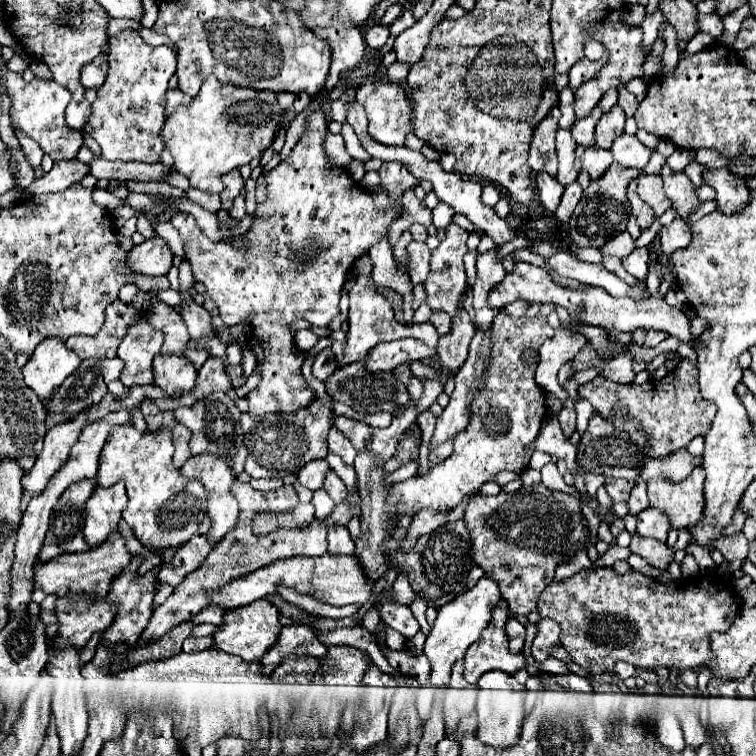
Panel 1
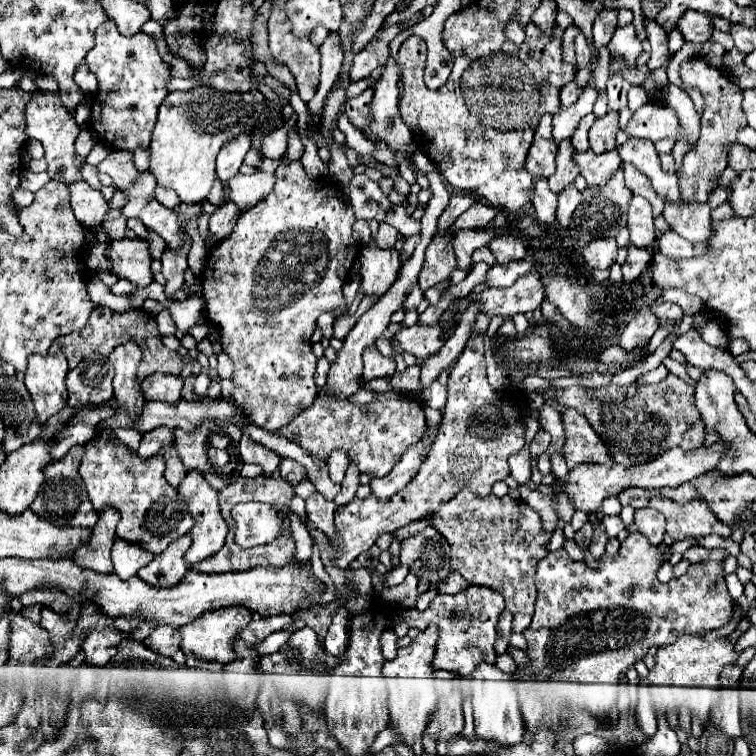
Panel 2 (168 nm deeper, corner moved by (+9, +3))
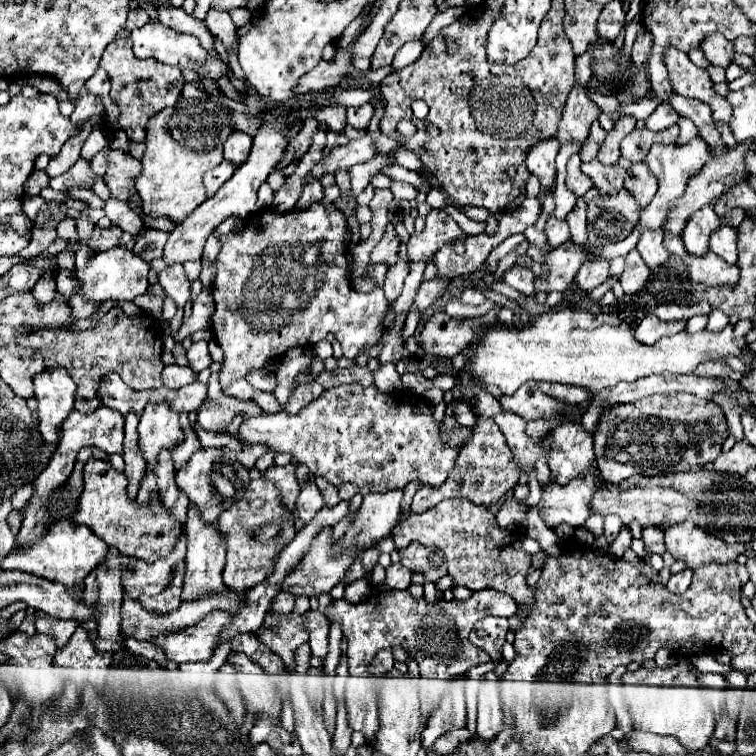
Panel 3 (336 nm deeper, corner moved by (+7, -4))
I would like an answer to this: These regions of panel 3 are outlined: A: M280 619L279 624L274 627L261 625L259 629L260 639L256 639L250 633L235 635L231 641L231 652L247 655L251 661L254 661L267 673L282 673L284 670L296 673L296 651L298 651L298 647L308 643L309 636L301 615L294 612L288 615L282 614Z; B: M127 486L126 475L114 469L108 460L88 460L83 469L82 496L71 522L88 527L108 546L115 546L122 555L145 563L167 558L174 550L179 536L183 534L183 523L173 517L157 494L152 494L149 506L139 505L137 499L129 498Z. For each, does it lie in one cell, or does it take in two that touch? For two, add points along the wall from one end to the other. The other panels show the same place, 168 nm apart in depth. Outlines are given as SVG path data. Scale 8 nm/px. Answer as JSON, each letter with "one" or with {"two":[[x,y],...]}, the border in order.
{"A":{"two":[[258,640],[263,642],[282,661],[282,664],[287,669]]},"B":"one"}

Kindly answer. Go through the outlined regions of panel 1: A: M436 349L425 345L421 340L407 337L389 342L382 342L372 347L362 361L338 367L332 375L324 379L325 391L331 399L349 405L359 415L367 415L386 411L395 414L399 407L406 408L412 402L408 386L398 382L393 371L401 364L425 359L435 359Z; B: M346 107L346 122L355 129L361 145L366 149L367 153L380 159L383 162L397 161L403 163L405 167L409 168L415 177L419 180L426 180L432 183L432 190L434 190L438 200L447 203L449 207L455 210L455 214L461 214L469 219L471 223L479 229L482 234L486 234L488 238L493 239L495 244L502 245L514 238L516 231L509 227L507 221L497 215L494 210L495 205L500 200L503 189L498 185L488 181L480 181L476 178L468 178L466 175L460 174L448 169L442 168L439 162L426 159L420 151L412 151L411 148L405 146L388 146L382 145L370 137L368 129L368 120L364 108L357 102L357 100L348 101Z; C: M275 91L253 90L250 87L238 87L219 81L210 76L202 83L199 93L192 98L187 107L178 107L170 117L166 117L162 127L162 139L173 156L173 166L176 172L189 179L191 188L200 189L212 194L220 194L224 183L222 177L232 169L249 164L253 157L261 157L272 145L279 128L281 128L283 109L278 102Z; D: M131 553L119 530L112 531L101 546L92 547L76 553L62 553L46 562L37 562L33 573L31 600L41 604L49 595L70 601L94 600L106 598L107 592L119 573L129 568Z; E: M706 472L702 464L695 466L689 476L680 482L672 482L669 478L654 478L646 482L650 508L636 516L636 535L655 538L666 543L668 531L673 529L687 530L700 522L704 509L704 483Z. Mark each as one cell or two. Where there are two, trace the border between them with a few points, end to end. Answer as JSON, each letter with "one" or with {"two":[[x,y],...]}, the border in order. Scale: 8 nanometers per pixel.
{"A":{"two":[[364,360],[363,365],[370,371],[392,372]]},"B":{"two":[[483,181],[480,200],[485,205],[493,208]]},"C":"one","D":"one","E":{"two":[[650,508],[653,507],[660,510],[672,527]]}}

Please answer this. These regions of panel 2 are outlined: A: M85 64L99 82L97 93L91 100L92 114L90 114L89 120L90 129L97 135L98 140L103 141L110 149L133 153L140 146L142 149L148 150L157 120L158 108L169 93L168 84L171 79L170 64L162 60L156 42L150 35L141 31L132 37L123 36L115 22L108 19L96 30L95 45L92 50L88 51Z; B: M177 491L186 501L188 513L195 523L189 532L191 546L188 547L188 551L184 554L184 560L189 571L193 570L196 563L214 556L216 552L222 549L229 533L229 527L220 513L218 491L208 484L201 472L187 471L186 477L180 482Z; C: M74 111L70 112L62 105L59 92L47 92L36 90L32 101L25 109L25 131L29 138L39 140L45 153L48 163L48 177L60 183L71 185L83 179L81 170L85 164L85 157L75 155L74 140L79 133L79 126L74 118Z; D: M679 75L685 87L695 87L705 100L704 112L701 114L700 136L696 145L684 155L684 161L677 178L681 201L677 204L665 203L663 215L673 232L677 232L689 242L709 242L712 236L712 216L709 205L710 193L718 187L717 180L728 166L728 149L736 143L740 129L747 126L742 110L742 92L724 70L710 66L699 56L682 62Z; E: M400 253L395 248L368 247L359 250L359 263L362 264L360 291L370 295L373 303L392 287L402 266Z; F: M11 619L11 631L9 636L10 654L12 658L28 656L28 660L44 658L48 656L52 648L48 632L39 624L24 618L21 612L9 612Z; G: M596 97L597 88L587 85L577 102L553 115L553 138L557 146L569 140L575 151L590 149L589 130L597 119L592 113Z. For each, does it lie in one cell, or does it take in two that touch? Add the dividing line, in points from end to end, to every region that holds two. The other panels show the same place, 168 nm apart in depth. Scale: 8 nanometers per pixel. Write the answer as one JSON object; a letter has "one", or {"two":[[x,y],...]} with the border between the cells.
{"A":"one","B":"one","C":"one","D":{"two":[[681,201],[695,200],[708,203]]},"E":"one","F":"one","G":{"two":[[591,113],[588,113],[579,122],[571,140]]}}

